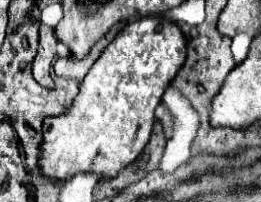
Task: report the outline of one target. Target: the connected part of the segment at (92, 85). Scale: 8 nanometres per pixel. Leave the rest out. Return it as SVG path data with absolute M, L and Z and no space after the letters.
M146 16L126 24L106 46L102 56L94 62L90 72L84 76L80 92L68 112L44 120L44 140L40 156L42 174L54 180L72 178L78 172L96 172L102 178L112 178L118 174L120 168L136 160L146 142L150 140L150 132L154 126L154 110L160 104L164 90L174 80L176 72L184 66L186 50L188 40L180 26L172 20Z

